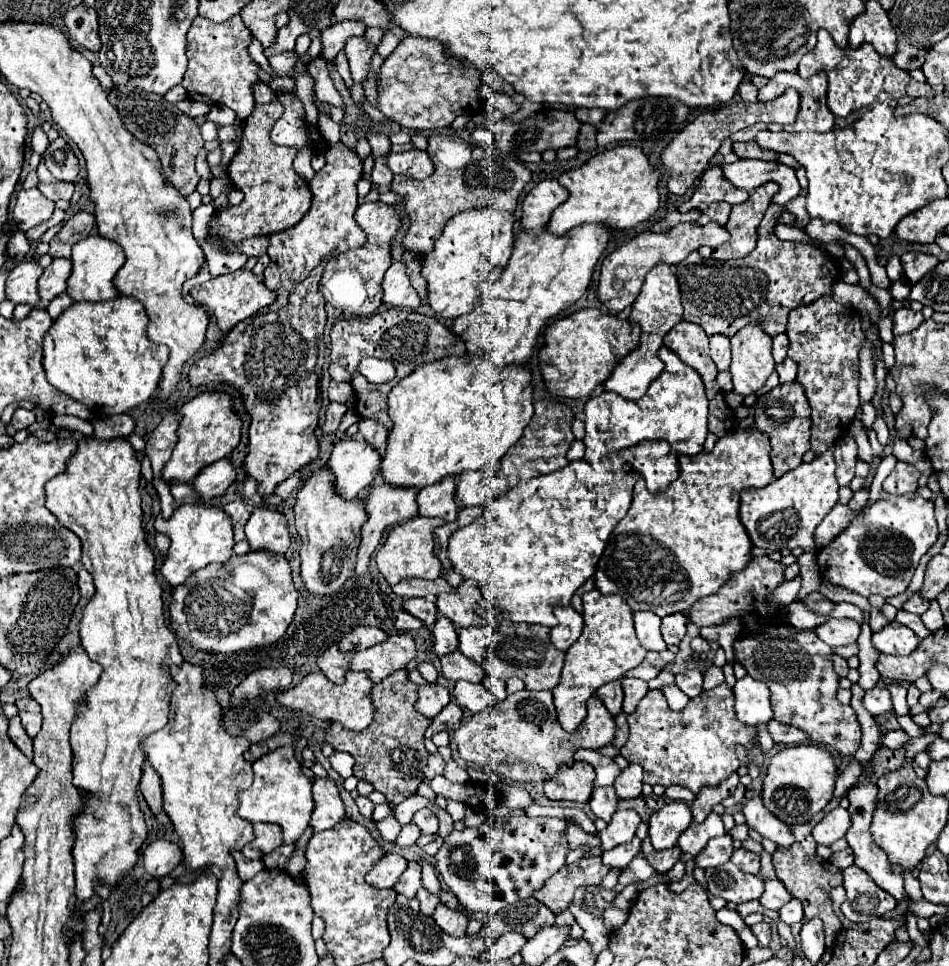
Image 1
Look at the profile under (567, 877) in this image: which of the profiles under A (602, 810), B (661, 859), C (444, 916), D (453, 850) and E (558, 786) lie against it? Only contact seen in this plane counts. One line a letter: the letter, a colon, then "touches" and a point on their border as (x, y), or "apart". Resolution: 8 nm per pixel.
A: apart
B: apart
C: apart
D: touches (547, 880)
E: apart

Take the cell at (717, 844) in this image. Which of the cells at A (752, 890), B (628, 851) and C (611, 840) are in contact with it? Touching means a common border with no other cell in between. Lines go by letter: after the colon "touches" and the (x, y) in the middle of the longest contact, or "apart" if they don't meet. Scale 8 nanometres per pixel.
A: touches (718, 865)
B: apart
C: apart

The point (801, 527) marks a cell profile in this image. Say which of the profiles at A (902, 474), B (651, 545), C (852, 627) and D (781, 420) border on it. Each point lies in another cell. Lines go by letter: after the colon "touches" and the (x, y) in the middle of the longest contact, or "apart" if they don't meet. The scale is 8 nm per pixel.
A: apart
B: touches (739, 508)
C: apart
D: touches (788, 471)

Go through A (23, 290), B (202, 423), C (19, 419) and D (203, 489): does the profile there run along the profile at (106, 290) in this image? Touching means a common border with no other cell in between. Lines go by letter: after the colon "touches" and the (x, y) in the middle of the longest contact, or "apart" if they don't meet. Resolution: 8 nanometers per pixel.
A: apart
B: apart
C: apart
D: apart

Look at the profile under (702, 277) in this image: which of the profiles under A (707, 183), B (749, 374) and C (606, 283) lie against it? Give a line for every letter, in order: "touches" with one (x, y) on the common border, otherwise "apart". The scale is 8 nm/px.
A: apart
B: touches (752, 324)
C: touches (684, 258)

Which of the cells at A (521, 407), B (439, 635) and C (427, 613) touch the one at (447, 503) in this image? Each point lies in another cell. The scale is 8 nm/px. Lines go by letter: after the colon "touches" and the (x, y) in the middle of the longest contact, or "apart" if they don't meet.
A: touches (438, 482)
B: apart
C: apart

